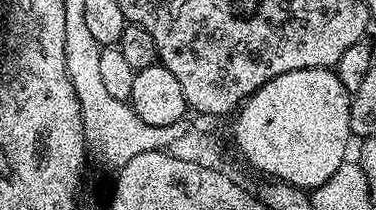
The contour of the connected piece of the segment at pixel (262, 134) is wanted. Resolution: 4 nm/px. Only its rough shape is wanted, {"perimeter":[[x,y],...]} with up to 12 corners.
{"perimeter":[[291,70],[245,99],[233,144],[265,178],[323,186],[351,93]]}

